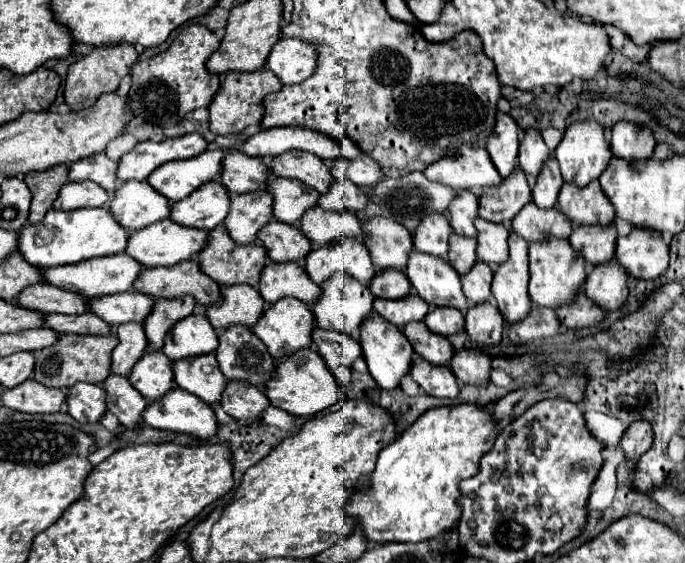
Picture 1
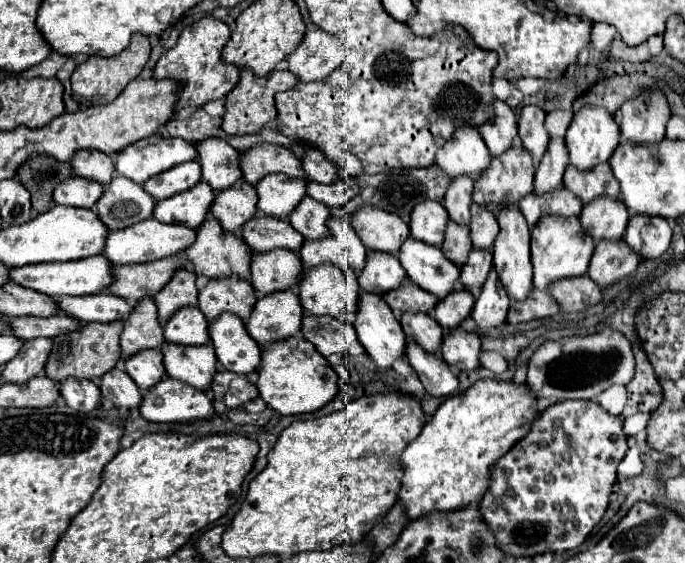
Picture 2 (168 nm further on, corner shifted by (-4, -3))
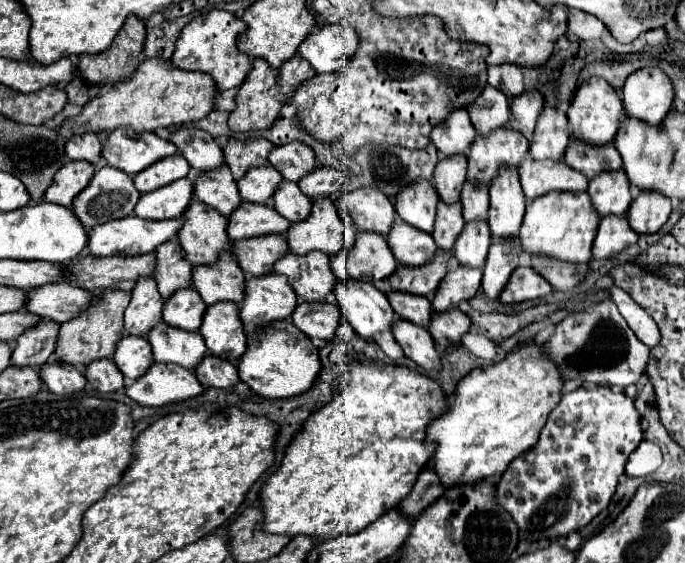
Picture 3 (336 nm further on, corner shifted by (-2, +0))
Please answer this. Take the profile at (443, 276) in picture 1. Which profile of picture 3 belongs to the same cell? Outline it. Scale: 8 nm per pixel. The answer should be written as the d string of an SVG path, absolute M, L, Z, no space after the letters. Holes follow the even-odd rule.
M397 219L397 223L391 227L387 243L395 259L401 265L409 265L409 267L427 265L427 261L431 261L437 255L437 247L431 235L403 223L401 219Z

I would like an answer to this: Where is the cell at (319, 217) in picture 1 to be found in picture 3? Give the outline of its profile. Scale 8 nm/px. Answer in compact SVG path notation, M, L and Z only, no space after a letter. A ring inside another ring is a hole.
M283 181L279 185L279 189L273 195L271 205L275 207L275 211L279 215L283 215L285 219L289 219L291 223L299 223L303 219L307 219L307 215L311 213L311 199L307 195L303 195L297 187L297 183L291 181Z

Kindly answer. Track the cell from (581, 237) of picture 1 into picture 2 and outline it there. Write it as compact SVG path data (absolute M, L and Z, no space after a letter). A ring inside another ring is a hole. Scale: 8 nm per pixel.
M595 198L583 206L581 224L595 240L619 240L629 222L629 210L621 198Z

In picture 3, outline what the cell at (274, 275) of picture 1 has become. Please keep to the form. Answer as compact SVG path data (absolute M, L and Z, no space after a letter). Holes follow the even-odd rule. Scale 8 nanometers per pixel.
M265 235L259 239L243 239L233 243L239 267L249 277L263 277L273 273L273 265L283 257L289 247L283 235Z

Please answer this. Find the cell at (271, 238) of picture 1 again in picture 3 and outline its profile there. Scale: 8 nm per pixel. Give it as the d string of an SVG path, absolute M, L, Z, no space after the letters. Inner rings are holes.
M243 203L229 217L227 233L231 241L263 237L263 235L287 235L291 221L283 219L269 205L253 205Z

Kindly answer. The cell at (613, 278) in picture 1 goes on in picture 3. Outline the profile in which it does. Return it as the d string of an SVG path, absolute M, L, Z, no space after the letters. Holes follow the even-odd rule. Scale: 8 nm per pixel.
M607 215L599 223L597 237L593 241L593 261L607 261L617 257L627 247L635 245L639 235L631 231L625 217Z

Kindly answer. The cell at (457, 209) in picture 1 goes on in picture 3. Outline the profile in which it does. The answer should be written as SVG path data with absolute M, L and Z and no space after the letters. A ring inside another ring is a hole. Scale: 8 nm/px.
M445 157L435 167L435 189L445 203L457 203L461 199L461 187L467 181L467 157Z

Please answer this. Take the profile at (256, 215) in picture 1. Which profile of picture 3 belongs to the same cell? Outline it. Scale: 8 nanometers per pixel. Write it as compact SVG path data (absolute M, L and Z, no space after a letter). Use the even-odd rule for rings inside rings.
M221 167L217 171L201 173L195 181L195 197L217 209L221 215L229 217L241 203L243 197L239 195L239 187L229 171L229 167Z

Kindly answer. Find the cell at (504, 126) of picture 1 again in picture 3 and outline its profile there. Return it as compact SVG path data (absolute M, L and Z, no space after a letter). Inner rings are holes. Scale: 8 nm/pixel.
M485 87L479 99L467 109L471 123L479 135L489 135L499 127L507 127L509 123L509 101L501 89Z

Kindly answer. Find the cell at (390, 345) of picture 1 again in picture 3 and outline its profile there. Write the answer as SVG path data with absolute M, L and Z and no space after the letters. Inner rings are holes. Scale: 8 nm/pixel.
M347 279L337 283L335 295L343 315L363 339L373 341L377 333L393 329L395 313L389 299L373 283Z

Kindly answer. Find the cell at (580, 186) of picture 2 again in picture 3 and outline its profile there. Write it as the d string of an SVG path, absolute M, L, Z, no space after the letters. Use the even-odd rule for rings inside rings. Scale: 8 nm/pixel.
M571 141L565 151L563 163L575 171L581 171L587 179L593 179L603 171L619 171L621 155L613 147L613 143L609 143L607 147L587 147L583 143Z

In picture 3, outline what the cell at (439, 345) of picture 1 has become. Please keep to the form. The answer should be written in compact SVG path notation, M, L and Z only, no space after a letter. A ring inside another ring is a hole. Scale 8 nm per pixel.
M389 291L387 295L389 295L389 303L399 319L411 321L411 323L421 325L421 327L427 327L431 323L433 309L425 297L407 295L401 291Z

